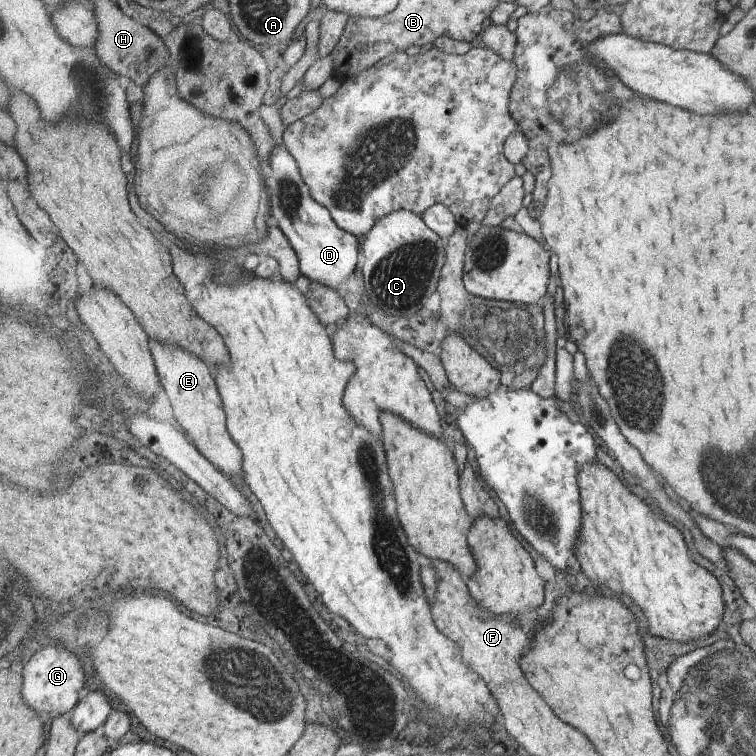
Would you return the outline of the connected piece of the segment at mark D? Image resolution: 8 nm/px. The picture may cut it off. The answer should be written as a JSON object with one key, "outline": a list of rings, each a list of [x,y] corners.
{"outline":[[[284,143],[273,148],[271,163],[265,167],[265,180],[270,192],[271,215],[293,245],[299,259],[300,272],[305,278],[339,291],[353,271],[360,268],[362,252],[359,240],[354,234],[342,229],[333,220],[329,209],[313,198],[309,185],[301,176],[296,157]]]}

